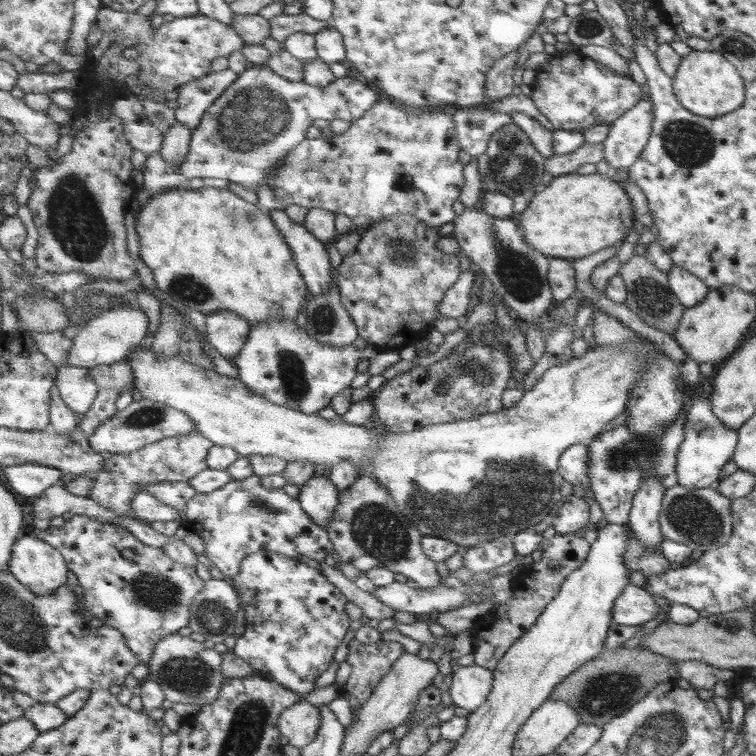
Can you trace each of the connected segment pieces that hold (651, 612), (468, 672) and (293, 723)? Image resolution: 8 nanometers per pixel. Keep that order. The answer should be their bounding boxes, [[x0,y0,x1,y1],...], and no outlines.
[[614,583,659,626],[449,664,494,713],[278,700,321,750]]

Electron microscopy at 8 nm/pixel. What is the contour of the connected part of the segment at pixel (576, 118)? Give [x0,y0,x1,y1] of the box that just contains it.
[530,50,644,131]

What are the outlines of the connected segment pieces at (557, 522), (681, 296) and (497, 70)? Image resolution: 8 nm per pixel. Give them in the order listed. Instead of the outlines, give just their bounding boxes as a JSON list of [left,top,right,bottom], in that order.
[[550,496,589,534],[666,265,708,307],[486,50,519,101]]

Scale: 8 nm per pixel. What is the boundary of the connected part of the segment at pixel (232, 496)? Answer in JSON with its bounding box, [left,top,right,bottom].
[186,475,334,578]

